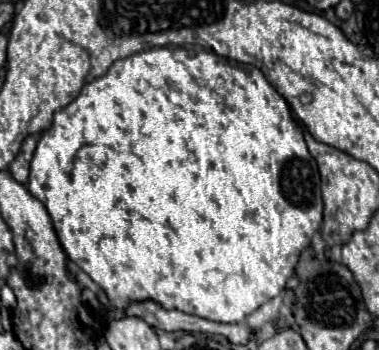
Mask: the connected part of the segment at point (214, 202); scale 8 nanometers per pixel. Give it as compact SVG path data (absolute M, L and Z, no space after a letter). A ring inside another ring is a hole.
M153 47L115 61L103 77L87 83L75 101L55 113L51 129L45 131L37 143L27 189L49 211L67 257L107 293L115 307L123 309L127 303L137 303L139 299L155 299L161 307L187 311L189 315L199 315L217 323L239 323L263 303L283 295L287 281L295 275L299 255L311 245L315 231L319 231L323 223L319 169L307 149L301 123L291 115L289 103L257 67L219 57L213 51L207 53L207 49Z

